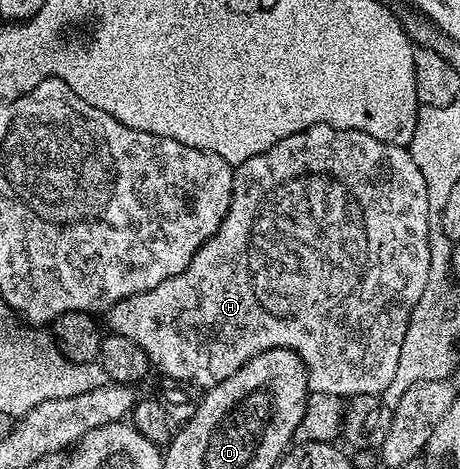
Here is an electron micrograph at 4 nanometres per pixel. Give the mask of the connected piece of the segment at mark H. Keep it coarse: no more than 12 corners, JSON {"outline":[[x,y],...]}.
{"outline":[[406,148],[236,164],[183,273],[109,308],[181,385],[289,347],[382,395],[429,284]]}

